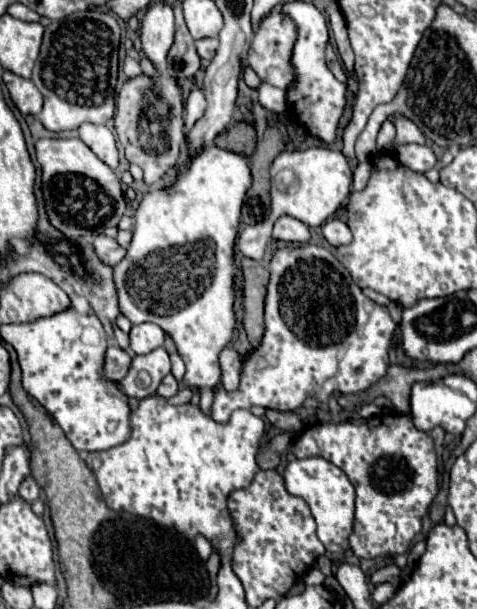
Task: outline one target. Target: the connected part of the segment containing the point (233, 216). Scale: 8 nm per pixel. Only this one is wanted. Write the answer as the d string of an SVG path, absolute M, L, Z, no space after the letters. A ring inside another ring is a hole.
M189 142L183 144L181 148L181 156L179 156L179 174L173 182L173 186L165 188L165 186L155 186L151 188L139 208L135 210L135 230L133 230L133 240L131 246L127 250L127 256L113 268L115 270L115 280L117 280L117 290L119 290L119 304L121 304L121 312L131 320L131 324L141 324L141 322L153 322L157 326L161 326L175 342L179 356L183 358L187 372L183 378L183 384L189 388L215 388L221 382L221 372L219 372L219 350L225 348L231 338L233 338L233 328L235 328L235 316L233 316L233 274L235 274L235 266L233 266L233 246L235 246L235 238L237 238L237 226L239 226L239 216L241 216L241 206L245 200L245 192L251 186L251 170L249 170L249 158L225 148L217 148L215 144L207 144L203 146L199 152L191 154Z

